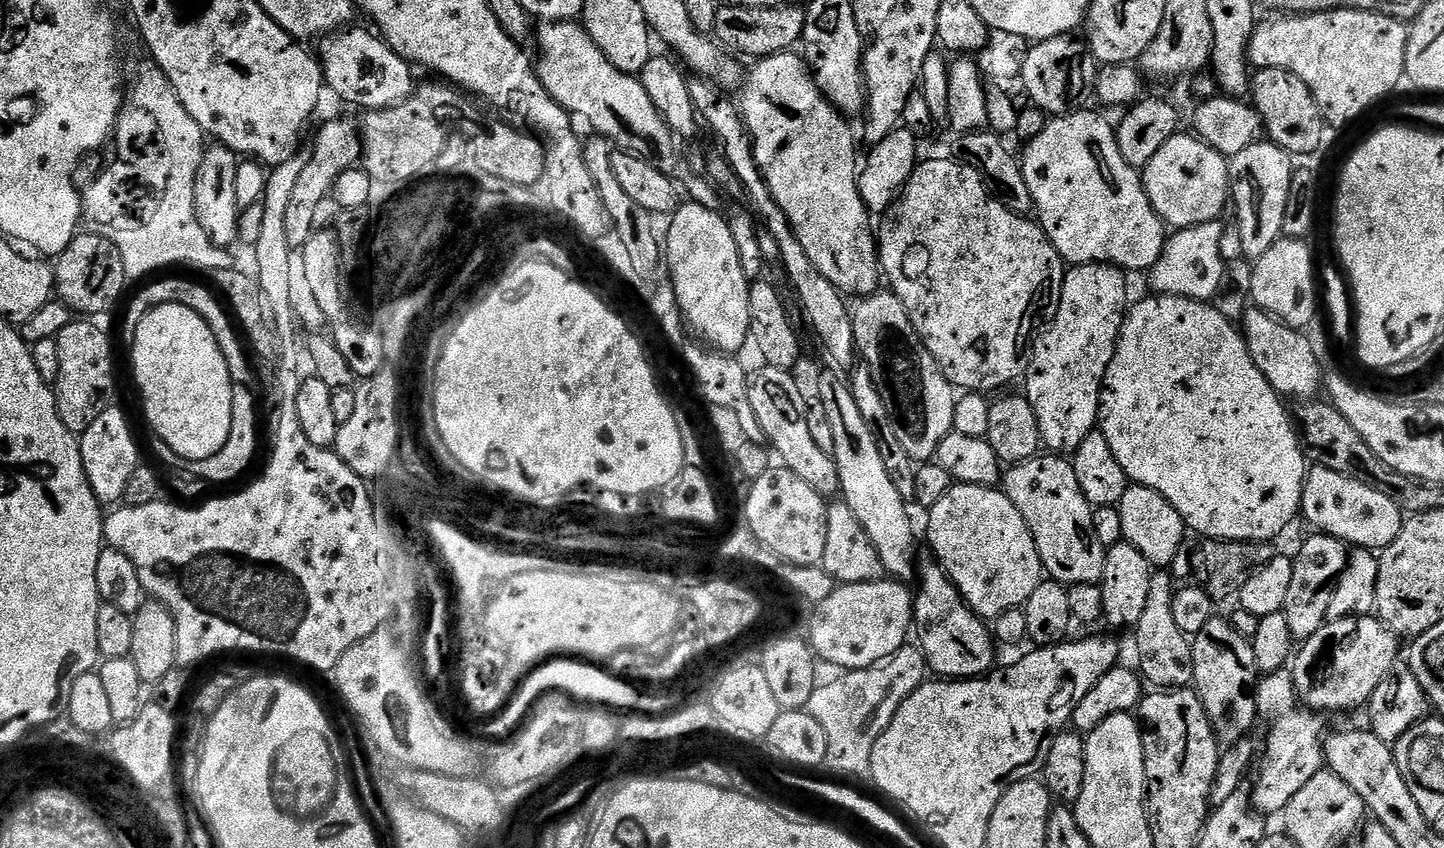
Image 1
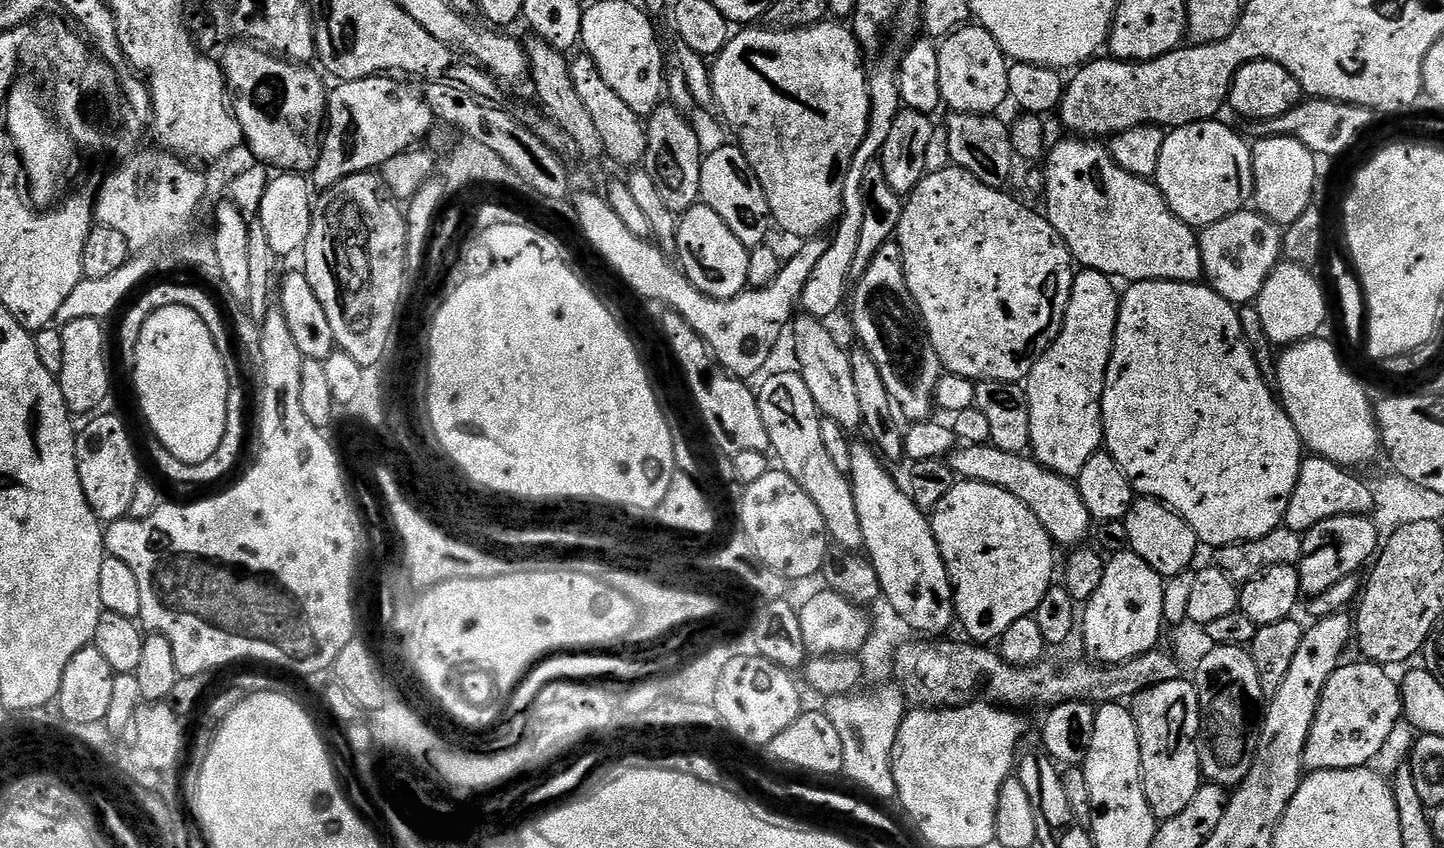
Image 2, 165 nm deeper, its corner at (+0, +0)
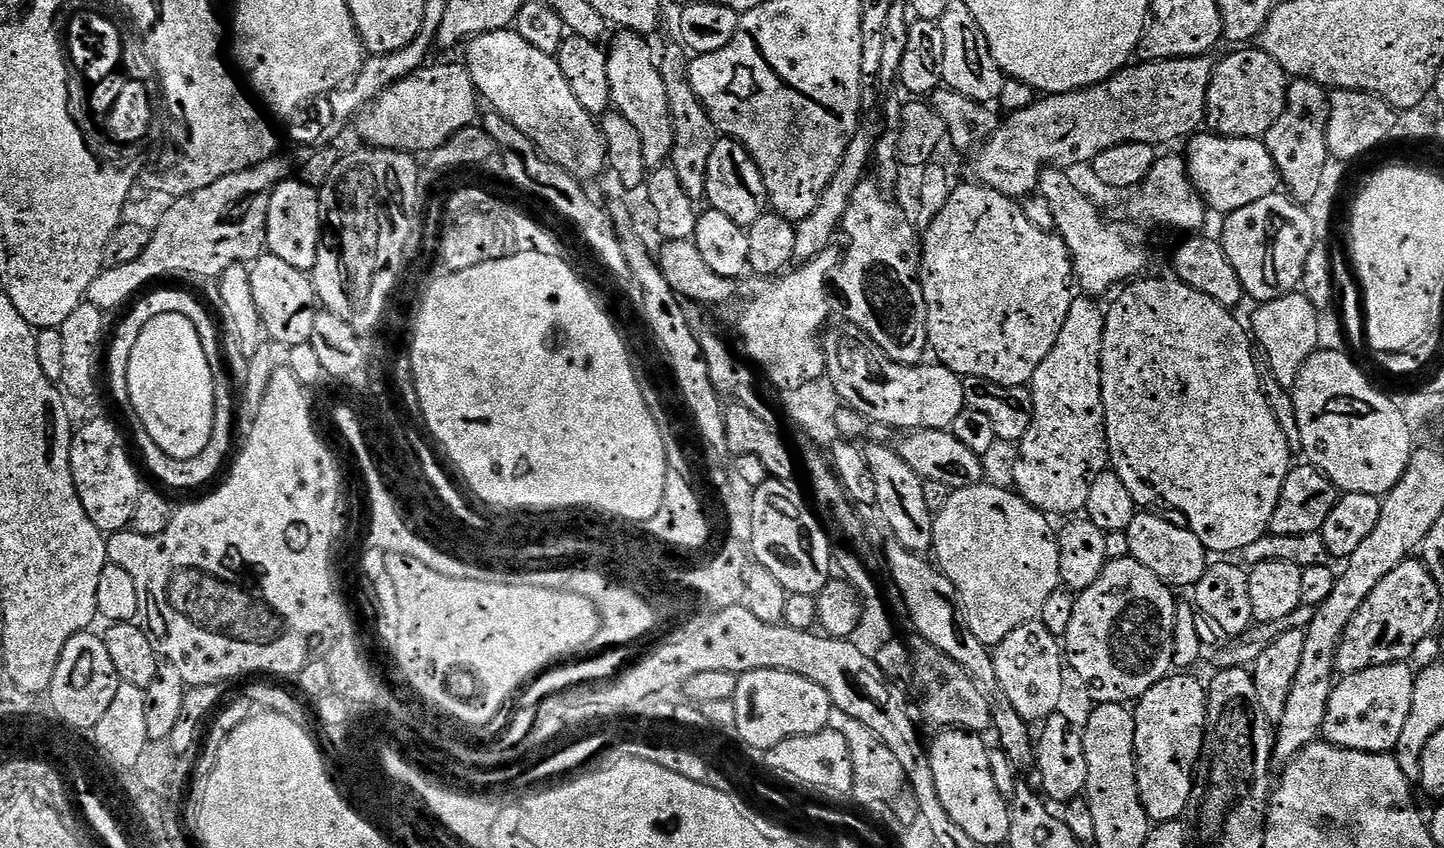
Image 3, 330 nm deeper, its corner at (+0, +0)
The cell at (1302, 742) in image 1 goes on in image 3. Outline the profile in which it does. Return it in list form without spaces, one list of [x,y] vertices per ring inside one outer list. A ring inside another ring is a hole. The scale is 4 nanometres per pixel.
[[[1401,662],[1341,675],[1335,681],[1326,706],[1323,739],[1359,752],[1391,753],[1402,734],[1402,725],[1410,715],[1410,694],[1414,694],[1416,678],[1413,669],[1408,667],[1407,663]]]

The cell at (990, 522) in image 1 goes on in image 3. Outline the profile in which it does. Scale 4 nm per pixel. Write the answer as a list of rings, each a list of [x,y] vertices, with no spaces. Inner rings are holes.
[[[987,482],[955,489],[949,495],[946,506],[935,513],[932,522],[935,563],[960,595],[960,606],[964,610],[968,628],[974,630],[974,638],[978,638],[978,642],[998,645],[1002,638],[1006,638],[1006,634],[1010,634],[1010,630],[1018,630],[1018,626],[1039,620],[1042,606],[1046,606],[1046,598],[1050,598],[1050,594],[1061,587],[1058,570],[1060,542],[1054,528],[1052,532],[1051,522],[1045,513],[1022,499],[1019,492]]]

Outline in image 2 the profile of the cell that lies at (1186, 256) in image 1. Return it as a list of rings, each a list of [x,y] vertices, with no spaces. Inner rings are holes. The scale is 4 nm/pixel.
[[[1255,210],[1230,214],[1203,229],[1199,237],[1203,279],[1209,288],[1237,306],[1248,306],[1255,301],[1266,278],[1282,260],[1281,229]]]

